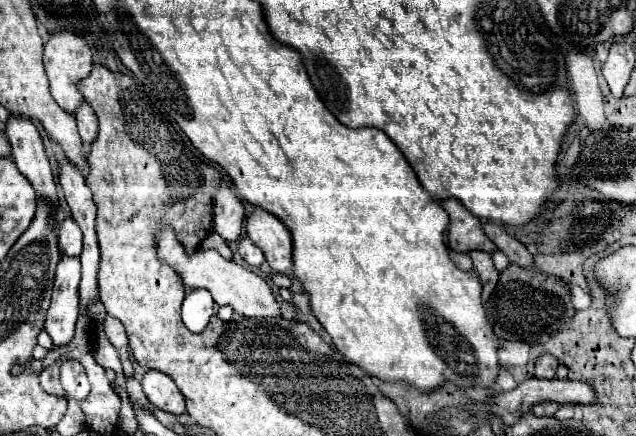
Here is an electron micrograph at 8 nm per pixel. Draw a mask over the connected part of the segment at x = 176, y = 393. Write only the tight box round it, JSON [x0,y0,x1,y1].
[142,371,186,415]

